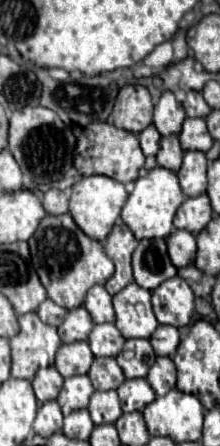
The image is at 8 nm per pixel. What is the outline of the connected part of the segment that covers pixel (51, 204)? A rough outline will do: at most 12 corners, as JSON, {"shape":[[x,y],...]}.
{"shape":[[47,190],[43,208],[49,214],[67,212],[67,196],[61,190]]}

